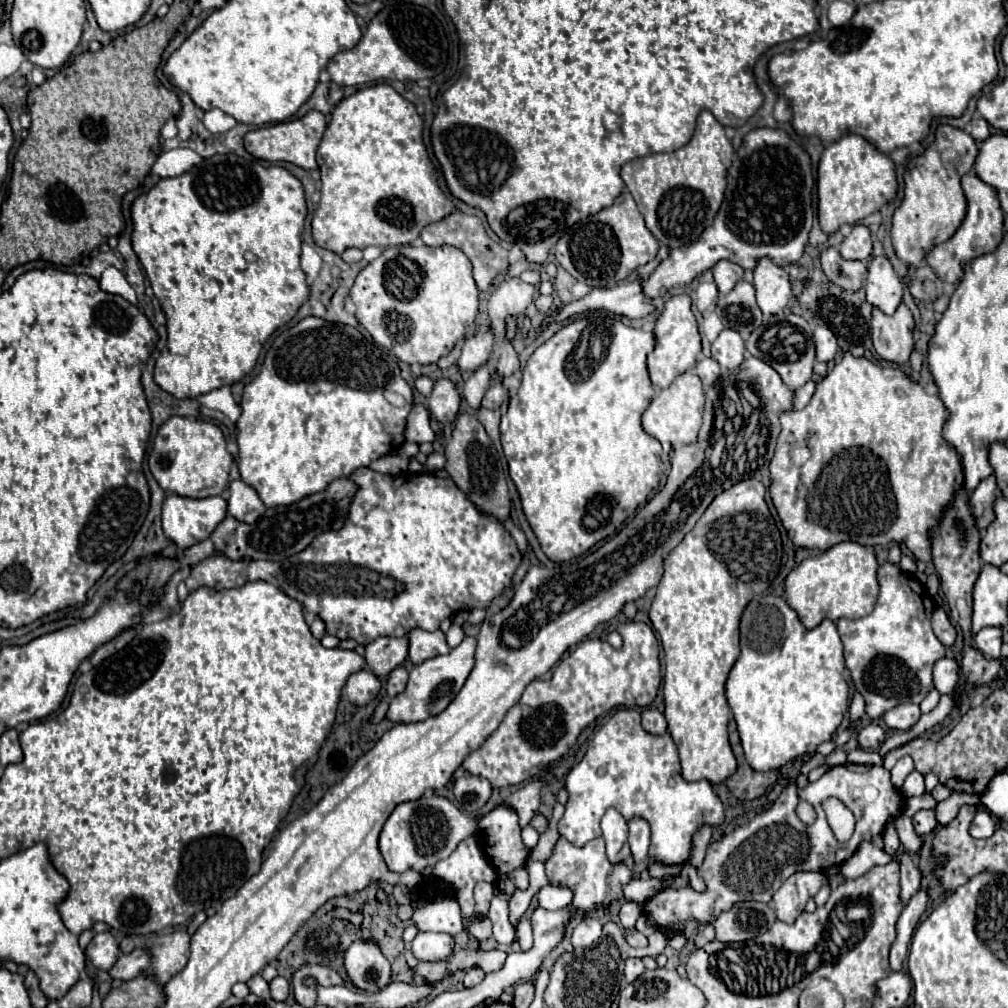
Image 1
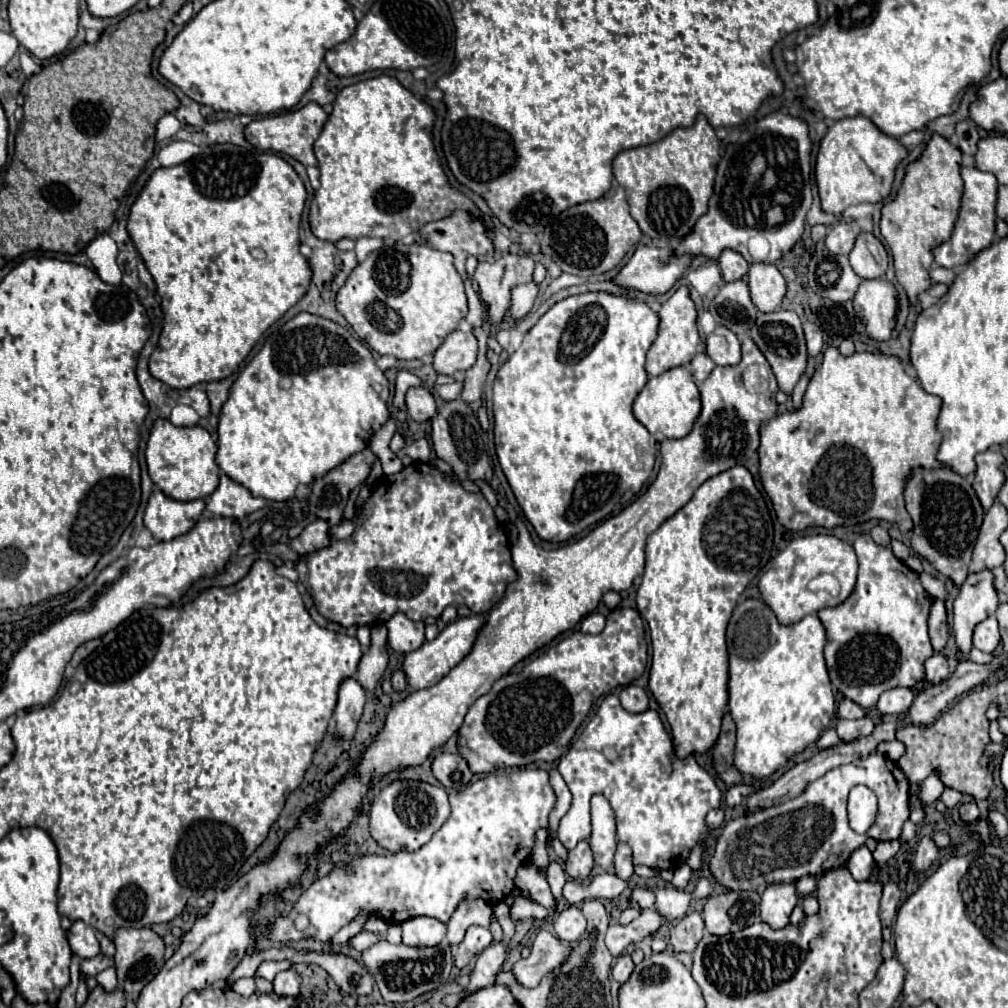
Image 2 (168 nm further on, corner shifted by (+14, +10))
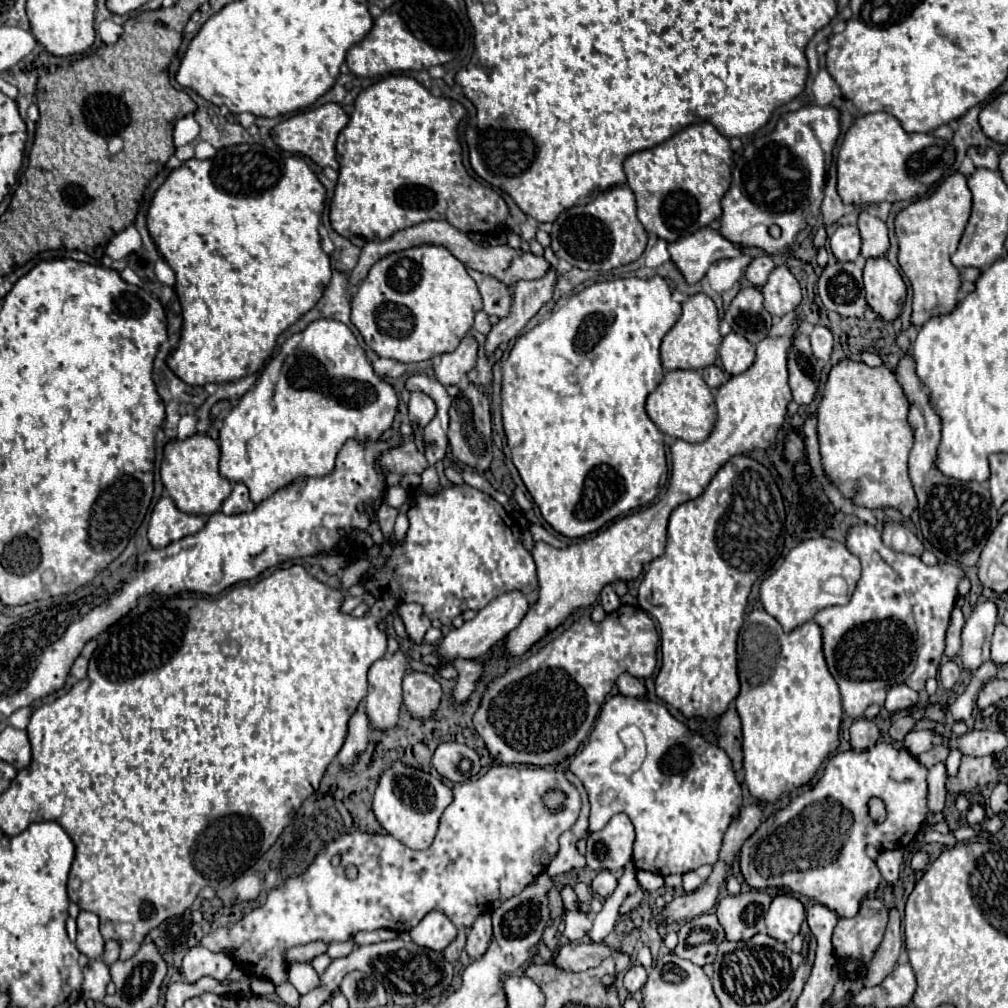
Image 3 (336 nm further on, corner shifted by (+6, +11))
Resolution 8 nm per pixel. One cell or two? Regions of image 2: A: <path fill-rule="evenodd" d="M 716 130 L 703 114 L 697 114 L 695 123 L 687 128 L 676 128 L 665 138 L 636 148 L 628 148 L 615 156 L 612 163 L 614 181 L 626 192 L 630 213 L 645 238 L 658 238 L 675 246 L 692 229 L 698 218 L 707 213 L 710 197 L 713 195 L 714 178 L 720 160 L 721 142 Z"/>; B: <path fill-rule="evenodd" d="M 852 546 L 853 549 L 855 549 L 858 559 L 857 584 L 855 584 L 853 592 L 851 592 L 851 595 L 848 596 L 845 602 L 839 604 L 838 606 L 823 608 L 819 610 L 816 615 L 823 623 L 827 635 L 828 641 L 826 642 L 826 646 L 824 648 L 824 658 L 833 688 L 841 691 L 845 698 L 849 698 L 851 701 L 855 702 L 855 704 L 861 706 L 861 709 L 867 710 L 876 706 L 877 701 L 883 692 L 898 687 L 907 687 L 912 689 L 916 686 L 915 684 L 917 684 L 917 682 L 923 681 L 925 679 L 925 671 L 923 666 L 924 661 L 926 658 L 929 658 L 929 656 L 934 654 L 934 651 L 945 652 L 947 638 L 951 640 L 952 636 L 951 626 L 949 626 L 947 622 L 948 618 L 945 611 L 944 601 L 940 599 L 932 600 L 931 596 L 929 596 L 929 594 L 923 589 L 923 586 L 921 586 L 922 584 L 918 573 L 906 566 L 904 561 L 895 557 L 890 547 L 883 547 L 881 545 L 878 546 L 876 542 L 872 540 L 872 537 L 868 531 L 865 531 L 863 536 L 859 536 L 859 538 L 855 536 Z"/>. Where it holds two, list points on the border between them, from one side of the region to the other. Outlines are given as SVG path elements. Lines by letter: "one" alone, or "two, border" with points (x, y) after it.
A: one
B: two, border (933, 600), (927, 615), (927, 633), (934, 650)

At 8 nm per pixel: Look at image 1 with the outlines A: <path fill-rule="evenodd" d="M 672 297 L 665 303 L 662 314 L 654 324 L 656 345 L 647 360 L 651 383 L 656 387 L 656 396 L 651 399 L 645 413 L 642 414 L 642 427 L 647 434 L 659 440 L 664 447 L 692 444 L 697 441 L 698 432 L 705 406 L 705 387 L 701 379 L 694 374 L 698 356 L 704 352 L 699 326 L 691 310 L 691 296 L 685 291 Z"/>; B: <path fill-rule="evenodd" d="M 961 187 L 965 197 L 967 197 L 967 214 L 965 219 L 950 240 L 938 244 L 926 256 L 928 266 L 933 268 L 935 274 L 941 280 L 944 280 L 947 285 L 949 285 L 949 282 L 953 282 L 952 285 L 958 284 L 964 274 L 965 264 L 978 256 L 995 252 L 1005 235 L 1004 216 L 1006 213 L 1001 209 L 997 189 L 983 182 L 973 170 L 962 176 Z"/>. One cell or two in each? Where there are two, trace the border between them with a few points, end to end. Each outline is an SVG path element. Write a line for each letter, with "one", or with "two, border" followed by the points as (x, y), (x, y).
A: two, border (693, 371), (684, 371), (666, 387), (657, 390)
B: one

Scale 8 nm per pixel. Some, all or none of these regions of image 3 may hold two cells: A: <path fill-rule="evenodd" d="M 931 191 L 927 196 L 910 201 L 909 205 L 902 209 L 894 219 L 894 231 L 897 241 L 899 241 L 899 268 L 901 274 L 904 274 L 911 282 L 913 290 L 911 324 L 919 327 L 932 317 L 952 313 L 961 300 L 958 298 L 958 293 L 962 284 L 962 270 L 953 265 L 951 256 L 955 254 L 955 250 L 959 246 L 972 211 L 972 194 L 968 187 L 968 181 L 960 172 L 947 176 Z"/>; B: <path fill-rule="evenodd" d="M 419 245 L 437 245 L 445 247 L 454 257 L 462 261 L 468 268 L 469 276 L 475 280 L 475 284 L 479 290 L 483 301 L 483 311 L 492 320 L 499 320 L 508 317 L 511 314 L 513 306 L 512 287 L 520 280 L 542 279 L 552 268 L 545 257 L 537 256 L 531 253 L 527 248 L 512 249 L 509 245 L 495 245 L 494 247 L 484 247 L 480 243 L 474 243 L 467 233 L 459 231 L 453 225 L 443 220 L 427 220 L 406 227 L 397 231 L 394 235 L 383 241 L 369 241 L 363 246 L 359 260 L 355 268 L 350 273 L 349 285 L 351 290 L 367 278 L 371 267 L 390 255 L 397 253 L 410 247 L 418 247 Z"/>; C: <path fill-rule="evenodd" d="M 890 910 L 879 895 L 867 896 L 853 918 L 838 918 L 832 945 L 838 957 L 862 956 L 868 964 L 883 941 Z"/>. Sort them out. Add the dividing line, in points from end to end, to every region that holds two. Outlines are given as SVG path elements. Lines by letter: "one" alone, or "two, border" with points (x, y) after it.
A: one
B: two, border (468, 268), (470, 267), (494, 276), (510, 289)
C: one

